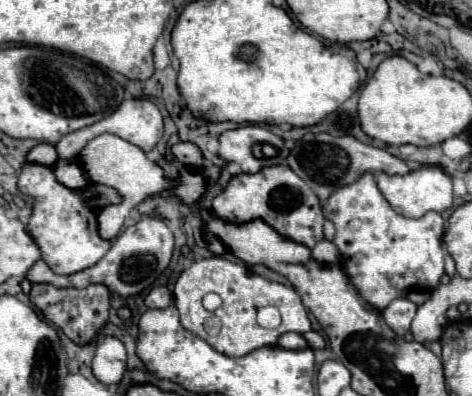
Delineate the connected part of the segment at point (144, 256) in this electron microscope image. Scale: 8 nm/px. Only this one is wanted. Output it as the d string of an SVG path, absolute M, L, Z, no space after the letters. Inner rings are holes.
M142 215L142 219L136 225L126 227L112 241L110 251L96 265L92 265L84 271L72 273L72 275L56 275L40 259L26 273L26 279L30 283L50 283L50 285L56 285L56 287L76 287L76 289L88 287L92 283L104 283L112 291L120 293L122 297L130 297L130 295L142 293L144 289L148 289L154 283L154 279L168 267L170 257L172 257L172 249L174 249L174 235L168 229L168 225L164 223L164 219L160 219L156 215Z

